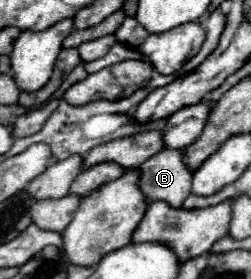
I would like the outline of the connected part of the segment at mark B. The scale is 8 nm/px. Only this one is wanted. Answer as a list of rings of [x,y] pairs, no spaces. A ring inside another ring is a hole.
[[[163,148],[155,156],[151,156],[139,168],[139,190],[143,192],[147,202],[167,202],[171,208],[181,208],[183,200],[191,194],[191,172],[181,162],[181,150],[167,150]]]

